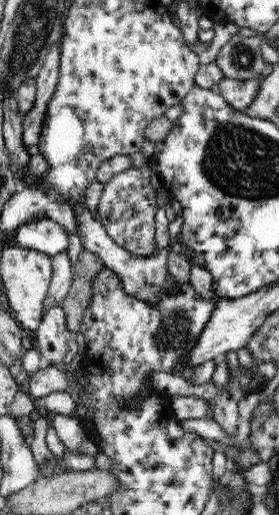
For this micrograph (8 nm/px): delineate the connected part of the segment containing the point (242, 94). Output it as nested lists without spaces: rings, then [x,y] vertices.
[[[222,77],[216,85],[216,90],[234,109],[242,111],[245,107],[248,107],[249,103],[252,103],[262,82],[262,77],[242,81]]]

